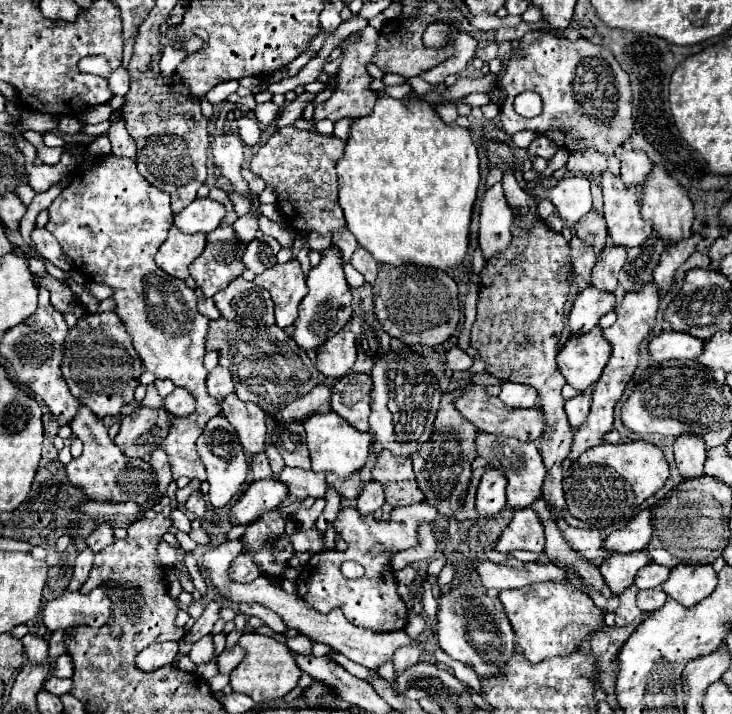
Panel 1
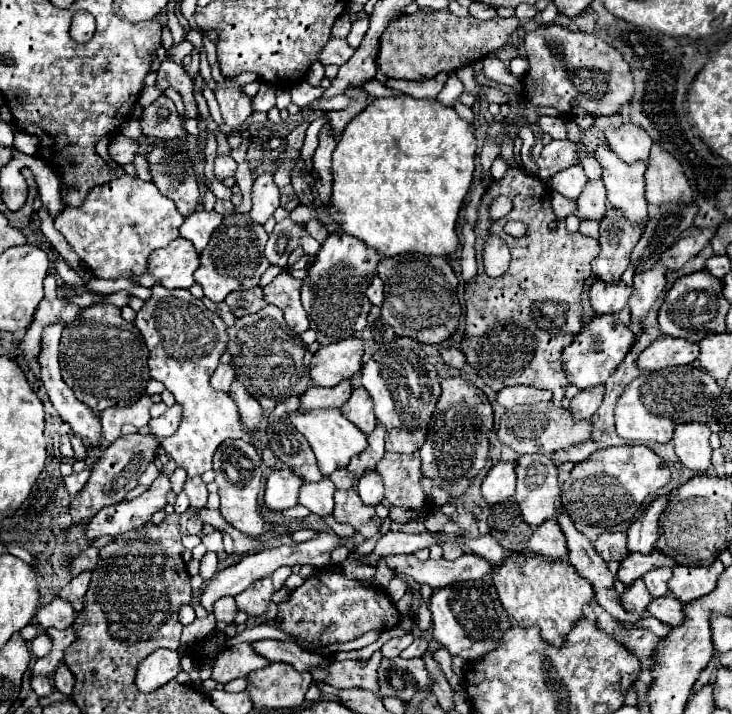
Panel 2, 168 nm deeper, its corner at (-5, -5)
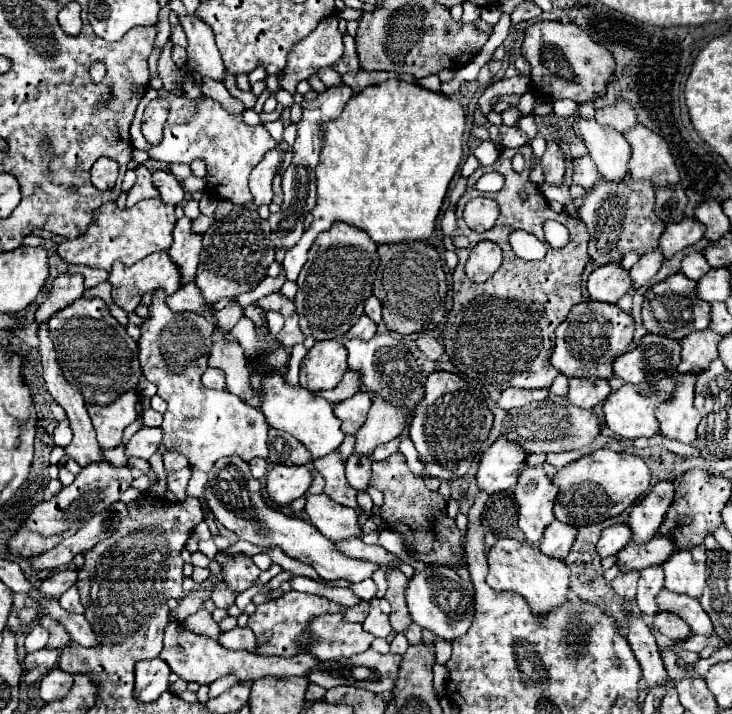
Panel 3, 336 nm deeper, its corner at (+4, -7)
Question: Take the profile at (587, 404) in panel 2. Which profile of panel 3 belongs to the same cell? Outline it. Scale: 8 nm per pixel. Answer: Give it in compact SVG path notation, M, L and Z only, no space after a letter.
M570 379L568 401L582 409L594 409L612 393L612 387L606 379Z

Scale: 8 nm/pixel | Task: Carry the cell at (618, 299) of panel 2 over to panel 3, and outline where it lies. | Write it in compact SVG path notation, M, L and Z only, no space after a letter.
M620 263L602 265L594 269L588 279L590 299L602 303L616 303L630 289L632 289L630 275Z

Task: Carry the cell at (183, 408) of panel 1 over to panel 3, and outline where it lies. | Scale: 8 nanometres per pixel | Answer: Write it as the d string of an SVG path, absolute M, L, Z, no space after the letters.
M142 427L134 437L126 443L126 457L140 457L140 459L150 459L158 445L162 443L162 429L158 427Z

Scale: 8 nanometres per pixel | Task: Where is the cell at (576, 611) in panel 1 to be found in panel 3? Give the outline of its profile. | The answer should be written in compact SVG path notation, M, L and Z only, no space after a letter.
M498 539L488 551L490 573L486 583L494 591L516 591L520 593L532 607L532 611L540 617L546 615L544 607L556 607L566 601L566 591L570 583L570 567L564 561L544 555L538 547L516 539Z

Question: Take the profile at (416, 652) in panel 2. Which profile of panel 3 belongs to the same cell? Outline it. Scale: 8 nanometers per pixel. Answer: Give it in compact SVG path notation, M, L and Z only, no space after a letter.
M396 633L394 639L390 641L390 653L398 653L398 655L404 655L408 649L408 639L404 637L404 633Z

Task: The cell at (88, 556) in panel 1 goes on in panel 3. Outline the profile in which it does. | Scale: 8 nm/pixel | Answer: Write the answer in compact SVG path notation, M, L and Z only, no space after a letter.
M70 587L66 593L62 593L62 597L60 597L58 603L62 605L64 611L84 613L84 607L82 607L82 603L80 603L80 599L78 599L78 589L76 589L76 587Z

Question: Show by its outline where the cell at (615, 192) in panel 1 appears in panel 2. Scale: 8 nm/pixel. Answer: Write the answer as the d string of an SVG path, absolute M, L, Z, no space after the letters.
M599 147L595 159L603 169L603 183L607 187L607 199L613 209L623 211L631 225L647 225L651 221L645 201L645 179L643 173L647 165L623 163L609 147Z

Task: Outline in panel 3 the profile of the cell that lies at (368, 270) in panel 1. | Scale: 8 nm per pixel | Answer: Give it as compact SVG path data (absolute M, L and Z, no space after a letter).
M372 295L368 301L366 301L366 309L364 309L364 313L376 323L376 325L380 325L382 323L382 313L380 313L380 301Z

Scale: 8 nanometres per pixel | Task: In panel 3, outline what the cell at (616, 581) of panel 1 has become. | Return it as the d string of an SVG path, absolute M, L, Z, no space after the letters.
M654 535L650 543L634 543L630 541L618 553L620 571L640 571L652 565L662 565L674 553L674 537L672 535Z

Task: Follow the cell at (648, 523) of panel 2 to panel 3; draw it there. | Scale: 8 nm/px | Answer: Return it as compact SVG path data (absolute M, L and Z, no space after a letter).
M658 481L650 493L644 495L642 501L638 501L628 517L628 525L634 531L634 541L646 543L650 541L660 525L664 523L664 515L672 503L674 497L674 483L672 481Z

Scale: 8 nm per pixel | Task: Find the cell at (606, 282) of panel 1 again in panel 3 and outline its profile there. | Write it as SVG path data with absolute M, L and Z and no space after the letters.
M626 175L622 183L606 183L600 179L586 195L584 205L578 209L582 221L590 231L588 253L596 265L606 265L622 261L628 251L638 251L640 255L658 247L658 239L664 231L664 223L654 215L654 185L646 179L632 179Z

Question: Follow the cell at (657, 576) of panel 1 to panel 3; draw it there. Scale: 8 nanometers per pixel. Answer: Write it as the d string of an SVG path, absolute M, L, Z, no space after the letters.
M648 567L640 571L640 581L638 581L638 595L636 603L642 613L646 615L656 615L656 593L664 587L664 571L662 567Z

